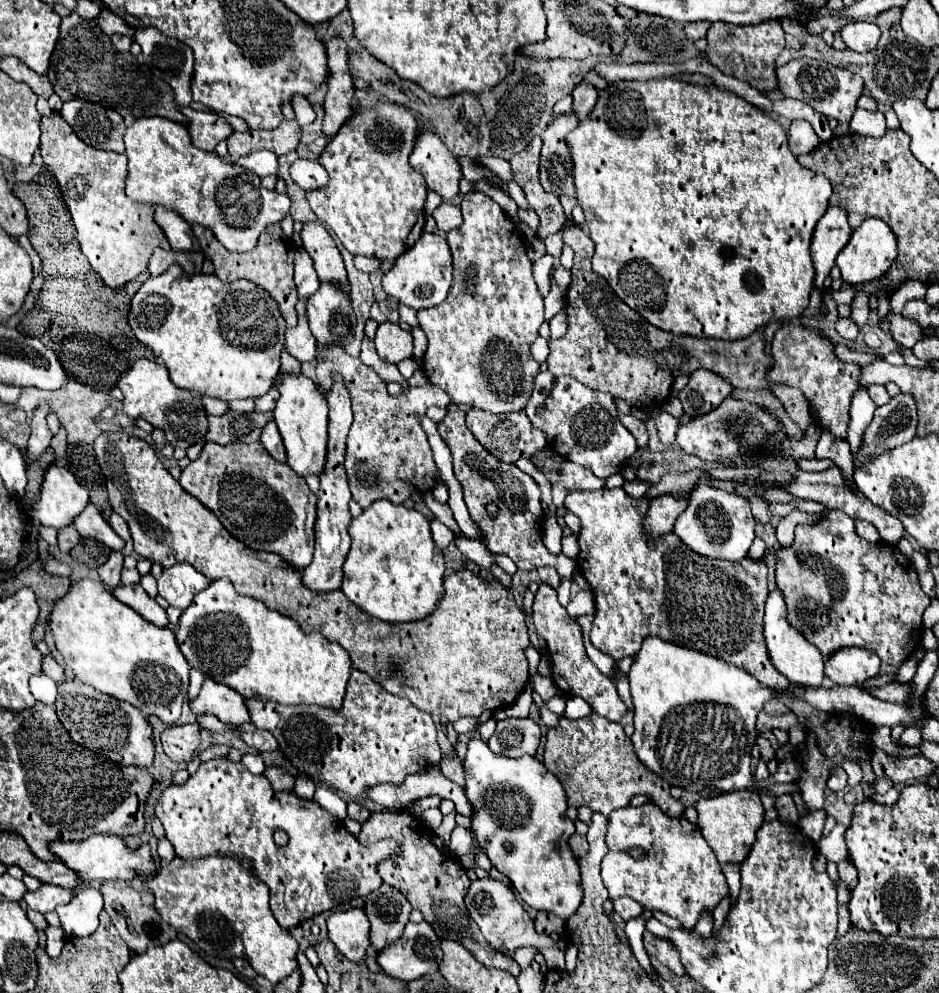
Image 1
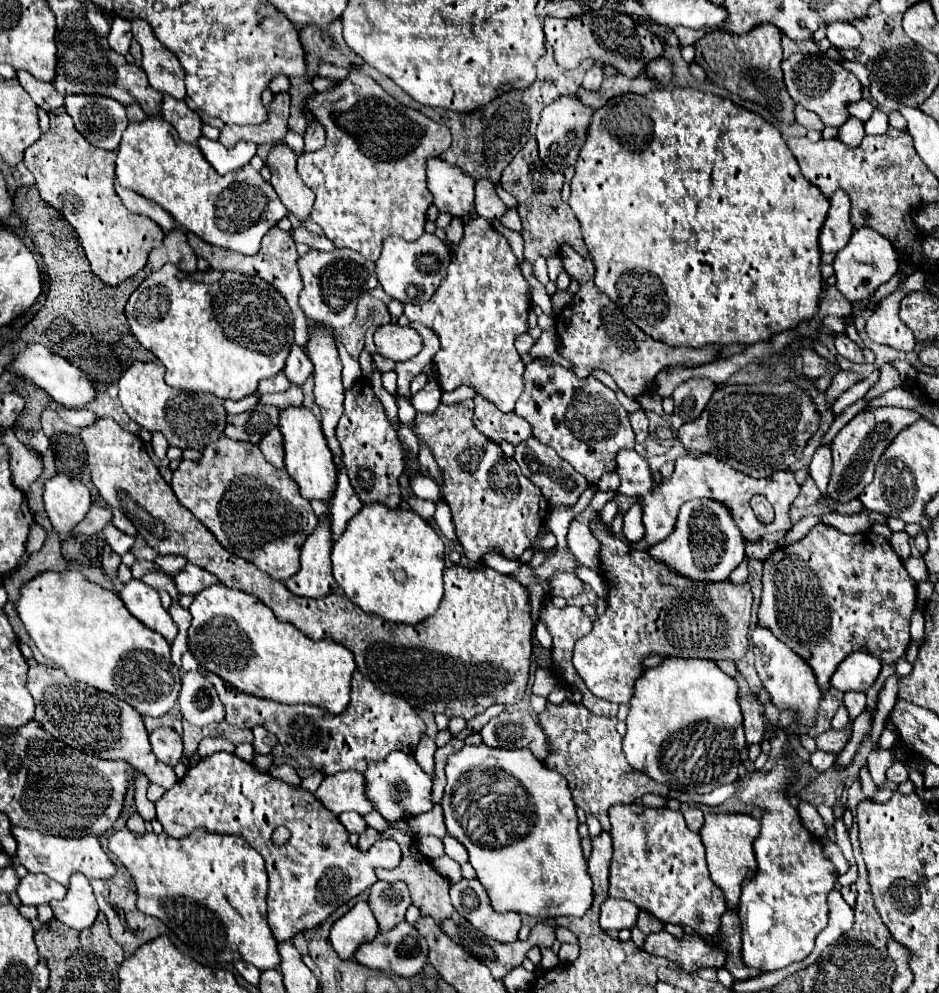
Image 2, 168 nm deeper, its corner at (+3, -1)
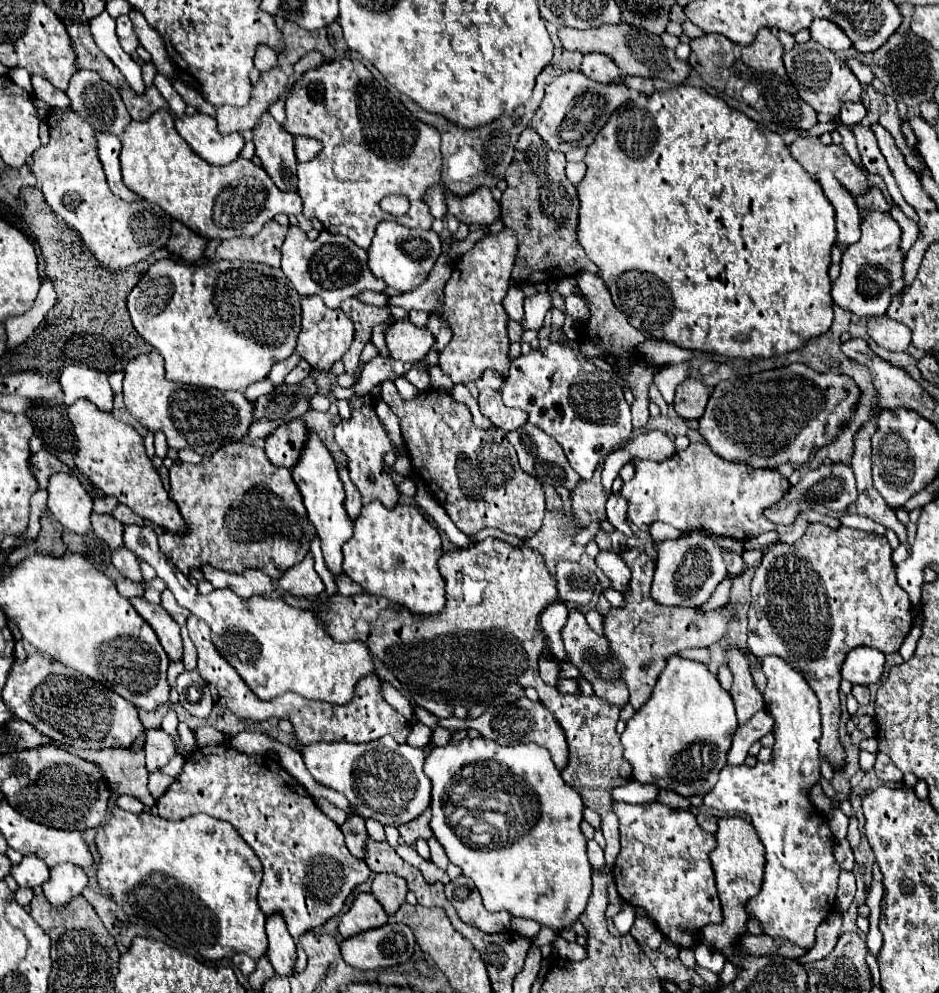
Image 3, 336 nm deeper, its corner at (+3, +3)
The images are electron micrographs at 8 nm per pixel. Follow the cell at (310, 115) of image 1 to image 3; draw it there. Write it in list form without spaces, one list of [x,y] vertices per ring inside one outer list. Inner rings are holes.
[[[260,47],[258,55],[256,55],[256,69],[258,71],[270,71],[278,67],[278,57],[274,51],[270,51],[270,47]]]

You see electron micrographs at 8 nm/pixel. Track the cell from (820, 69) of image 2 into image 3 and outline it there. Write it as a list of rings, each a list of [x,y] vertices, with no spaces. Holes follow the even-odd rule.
[[[808,41],[798,43],[792,51],[784,53],[784,65],[790,81],[794,83],[798,95],[818,113],[832,115],[832,121],[836,123],[836,131],[842,133],[846,127],[840,121],[840,107],[846,101],[862,101],[864,89],[860,81],[854,77],[854,73],[844,65],[842,59],[838,59],[830,49],[824,49],[822,45]]]

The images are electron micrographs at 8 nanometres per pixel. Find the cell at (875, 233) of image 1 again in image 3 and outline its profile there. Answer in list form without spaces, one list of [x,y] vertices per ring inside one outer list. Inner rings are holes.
[[[874,211],[866,221],[862,221],[862,237],[842,253],[840,277],[832,285],[832,299],[836,305],[856,313],[858,317],[882,315],[886,311],[890,299],[904,289],[900,235],[902,231],[890,215]]]

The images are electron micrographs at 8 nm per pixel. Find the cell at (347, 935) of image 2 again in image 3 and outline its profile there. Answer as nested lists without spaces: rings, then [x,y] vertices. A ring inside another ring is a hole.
[[[358,893],[350,911],[346,915],[342,915],[338,933],[342,939],[348,939],[362,931],[382,927],[384,923],[388,923],[388,915],[382,911],[382,905],[374,899],[374,895]]]

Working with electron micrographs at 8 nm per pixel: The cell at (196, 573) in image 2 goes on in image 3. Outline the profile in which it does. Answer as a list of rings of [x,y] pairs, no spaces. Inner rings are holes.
[[[202,565],[200,571],[204,573],[204,579],[210,581],[214,587],[230,589],[242,599],[248,599],[252,595],[266,595],[266,597],[270,597],[272,591],[274,591],[272,579],[268,575],[264,575],[262,571],[230,573],[230,571],[214,569],[210,565]]]

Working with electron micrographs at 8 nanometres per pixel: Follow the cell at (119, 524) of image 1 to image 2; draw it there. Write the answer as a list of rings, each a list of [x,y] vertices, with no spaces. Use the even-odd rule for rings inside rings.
[[[114,509],[112,513],[114,513],[114,517],[112,517],[112,525],[114,525],[114,527],[118,527],[120,531],[124,531],[124,533],[128,533],[128,535],[136,535],[134,525],[130,523],[130,519],[128,519],[128,517],[126,517],[122,511]]]

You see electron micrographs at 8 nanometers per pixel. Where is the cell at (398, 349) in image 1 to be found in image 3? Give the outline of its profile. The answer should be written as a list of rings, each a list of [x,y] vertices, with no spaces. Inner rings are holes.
[[[410,321],[390,323],[386,333],[386,345],[392,359],[416,363],[426,357],[434,345],[434,337],[426,327],[416,327]]]

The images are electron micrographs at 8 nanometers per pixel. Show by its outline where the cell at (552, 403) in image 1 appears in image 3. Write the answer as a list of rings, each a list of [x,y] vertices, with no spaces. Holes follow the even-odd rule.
[[[552,343],[544,351],[534,349],[528,355],[520,355],[518,359],[514,359],[510,365],[510,379],[502,389],[502,399],[506,407],[526,411],[530,415],[528,423],[540,427],[546,435],[556,439],[564,449],[566,459],[570,461],[570,467],[586,481],[592,479],[596,467],[606,459],[610,451],[632,439],[630,405],[626,403],[620,385],[606,371],[576,355],[566,343]]]

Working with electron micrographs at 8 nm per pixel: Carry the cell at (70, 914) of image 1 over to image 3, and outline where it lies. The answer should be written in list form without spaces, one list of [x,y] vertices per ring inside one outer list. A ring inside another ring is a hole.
[[[62,863],[50,869],[50,879],[42,885],[46,899],[52,907],[66,907],[72,899],[82,895],[82,889],[88,885],[88,877],[82,867],[72,863]]]

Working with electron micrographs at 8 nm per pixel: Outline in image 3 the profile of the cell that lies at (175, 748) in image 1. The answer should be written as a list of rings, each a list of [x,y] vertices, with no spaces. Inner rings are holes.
[[[162,727],[146,731],[144,753],[146,753],[146,767],[148,767],[150,773],[162,769],[176,755],[172,735],[168,735]]]

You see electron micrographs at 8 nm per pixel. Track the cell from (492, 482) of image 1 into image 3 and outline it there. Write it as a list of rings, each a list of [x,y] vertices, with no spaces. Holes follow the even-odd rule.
[[[384,381],[382,397],[406,431],[412,469],[444,503],[446,513],[462,533],[476,535],[484,527],[496,527],[520,539],[538,533],[544,519],[544,489],[520,469],[516,451],[502,429],[482,431],[474,427],[470,409],[444,391],[428,389],[410,401],[402,401],[394,383]]]

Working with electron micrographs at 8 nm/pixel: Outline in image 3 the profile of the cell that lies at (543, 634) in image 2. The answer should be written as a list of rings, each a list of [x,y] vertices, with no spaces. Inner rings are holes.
[[[554,601],[550,607],[544,609],[544,613],[540,617],[540,627],[558,661],[568,661],[566,651],[562,647],[562,637],[560,637],[560,627],[566,623],[566,617],[568,617],[568,609],[562,601]]]

